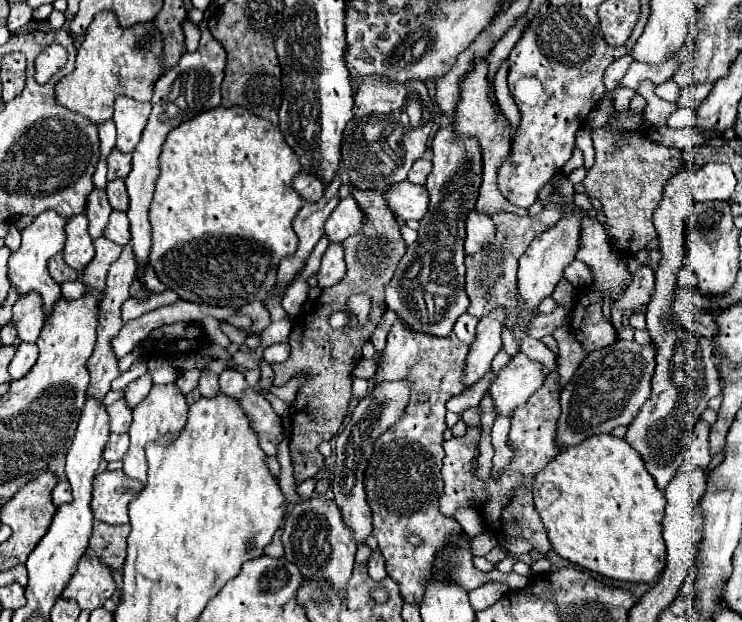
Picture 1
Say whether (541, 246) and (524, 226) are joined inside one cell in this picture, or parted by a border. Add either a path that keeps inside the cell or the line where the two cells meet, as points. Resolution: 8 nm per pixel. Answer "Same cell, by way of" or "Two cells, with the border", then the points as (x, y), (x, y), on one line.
Two cells, with the border (518, 297), (517, 272), (520, 257), (524, 255), (530, 243), (538, 235), (541, 235), (544, 231), (549, 231), (562, 218)

